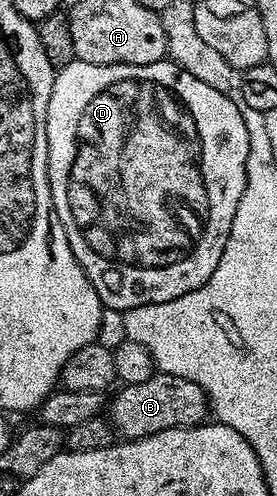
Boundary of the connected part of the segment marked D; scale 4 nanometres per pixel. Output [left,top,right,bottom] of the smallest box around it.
[46,58,250,313]

